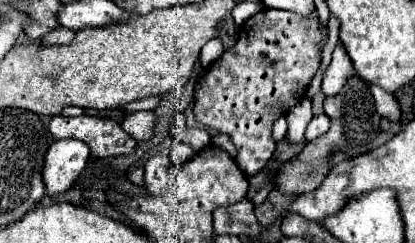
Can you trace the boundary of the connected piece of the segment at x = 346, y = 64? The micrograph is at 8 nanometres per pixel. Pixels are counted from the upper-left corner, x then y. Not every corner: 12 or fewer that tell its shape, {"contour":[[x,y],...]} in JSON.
{"contour":[[344,45],[332,51],[322,93],[336,95],[358,75]]}

